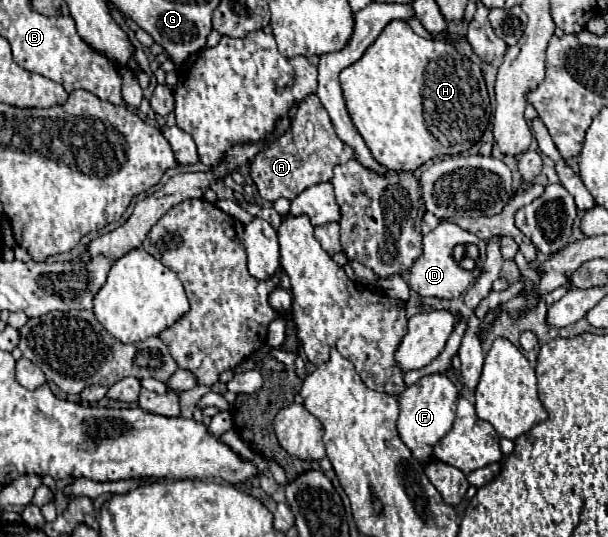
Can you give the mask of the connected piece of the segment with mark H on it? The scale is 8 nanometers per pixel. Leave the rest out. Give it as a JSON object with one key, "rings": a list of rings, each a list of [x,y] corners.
{"rings":[[[403,20],[389,22],[379,38],[363,54],[363,58],[347,66],[339,80],[353,126],[365,140],[373,158],[389,172],[415,172],[435,156],[461,154],[477,144],[489,126],[491,108],[479,66],[461,54],[453,44],[417,36]]]}

